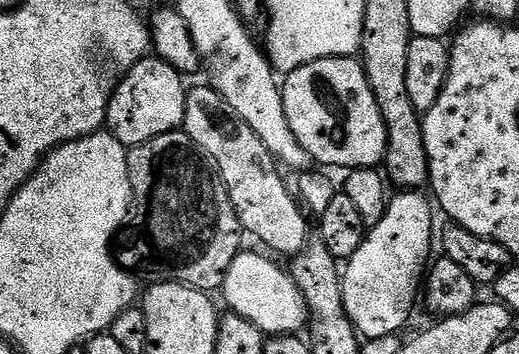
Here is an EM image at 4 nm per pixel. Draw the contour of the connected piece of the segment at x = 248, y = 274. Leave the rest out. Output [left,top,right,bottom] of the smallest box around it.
[223,252,310,336]

